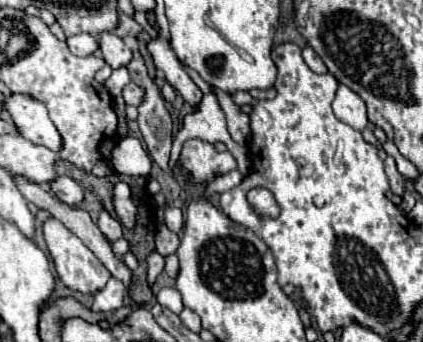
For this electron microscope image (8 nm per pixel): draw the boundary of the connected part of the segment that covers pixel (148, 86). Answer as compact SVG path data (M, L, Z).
M133 51L133 59L129 61L127 69L129 69L131 81L143 89L143 101L139 105L139 119L137 119L143 141L147 143L147 149L153 161L163 171L173 173L171 169L167 169L171 141L173 141L173 121L169 117L169 111L163 105L157 85L147 75L147 67L139 51Z

